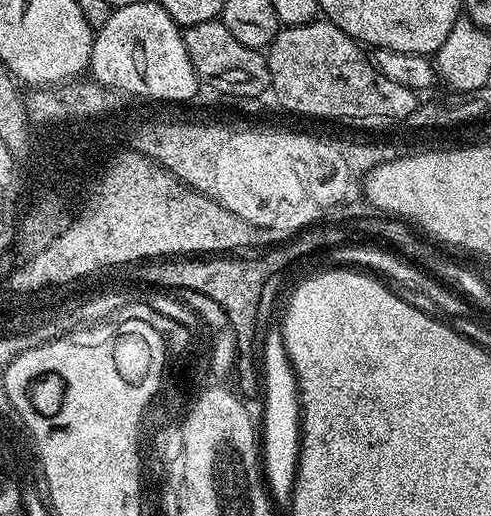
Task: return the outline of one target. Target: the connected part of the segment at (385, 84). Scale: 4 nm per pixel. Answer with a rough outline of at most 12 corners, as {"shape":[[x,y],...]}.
{"shape":[[333,22],[283,27],[270,94],[315,119],[399,119],[416,92]]}

